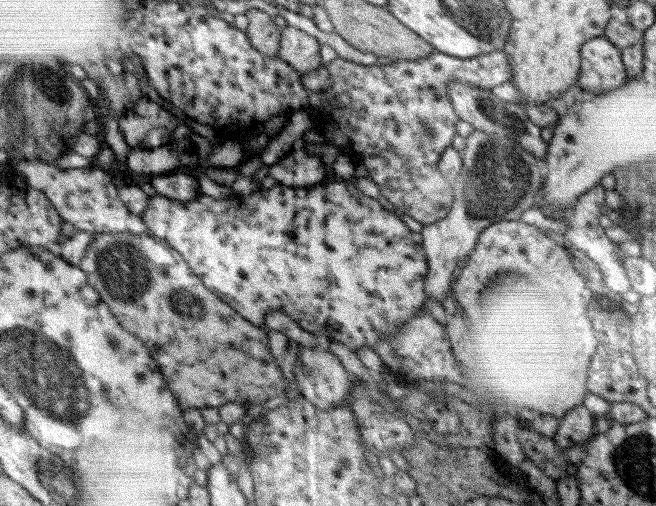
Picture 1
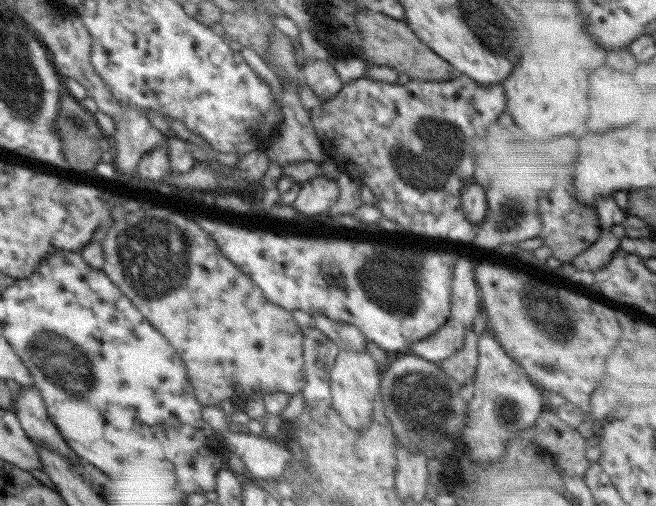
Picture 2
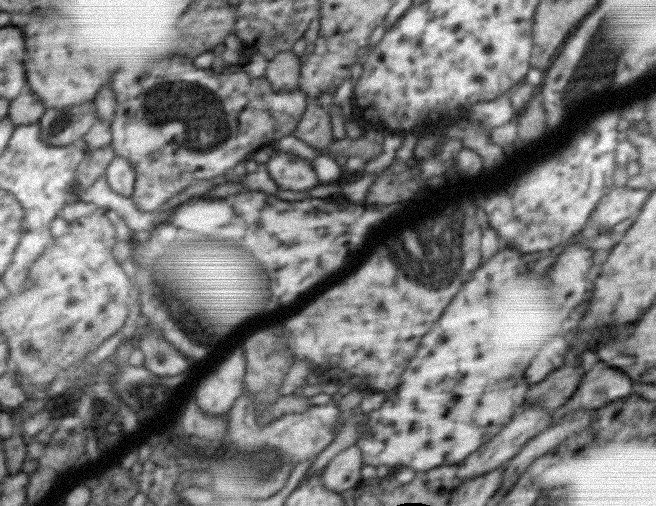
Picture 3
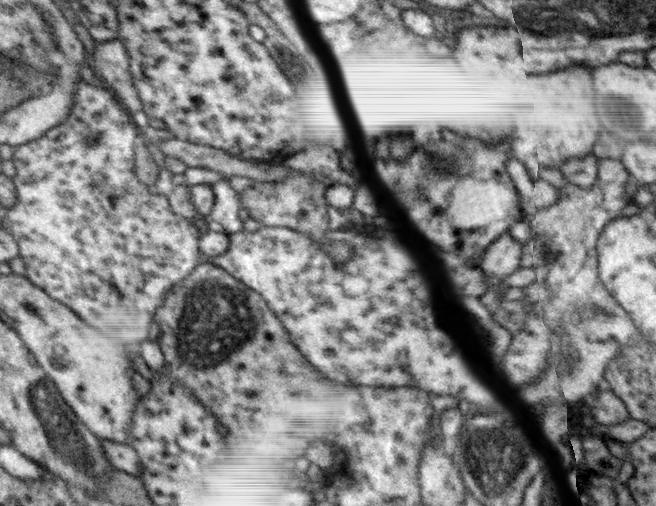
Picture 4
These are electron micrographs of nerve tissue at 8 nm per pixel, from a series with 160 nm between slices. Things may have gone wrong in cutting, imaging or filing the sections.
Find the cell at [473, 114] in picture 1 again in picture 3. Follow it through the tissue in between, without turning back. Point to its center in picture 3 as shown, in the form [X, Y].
[59, 127]

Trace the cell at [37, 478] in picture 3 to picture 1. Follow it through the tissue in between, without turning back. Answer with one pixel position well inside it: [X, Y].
[544, 450]

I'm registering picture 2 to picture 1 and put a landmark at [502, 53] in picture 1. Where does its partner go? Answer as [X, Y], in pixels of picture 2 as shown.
[512, 73]

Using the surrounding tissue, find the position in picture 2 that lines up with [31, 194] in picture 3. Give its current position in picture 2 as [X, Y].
[570, 241]

